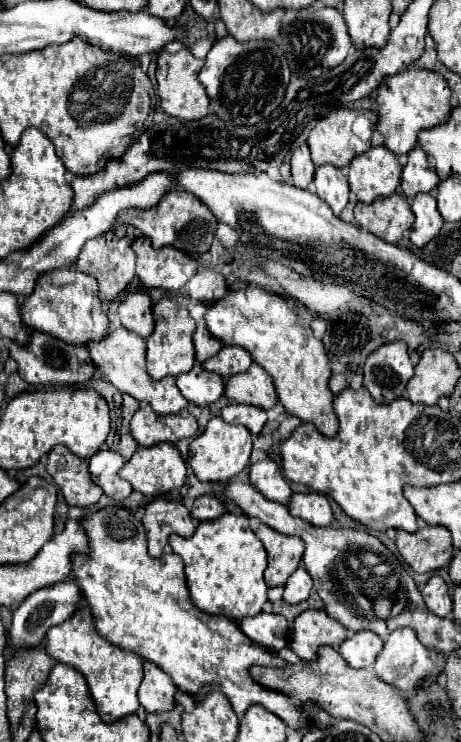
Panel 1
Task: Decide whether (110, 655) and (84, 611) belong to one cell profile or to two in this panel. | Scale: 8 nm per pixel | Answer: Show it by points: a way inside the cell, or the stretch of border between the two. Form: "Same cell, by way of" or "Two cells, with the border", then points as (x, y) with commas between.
Same cell, by way of (107, 658), (105, 646), (96, 638)

